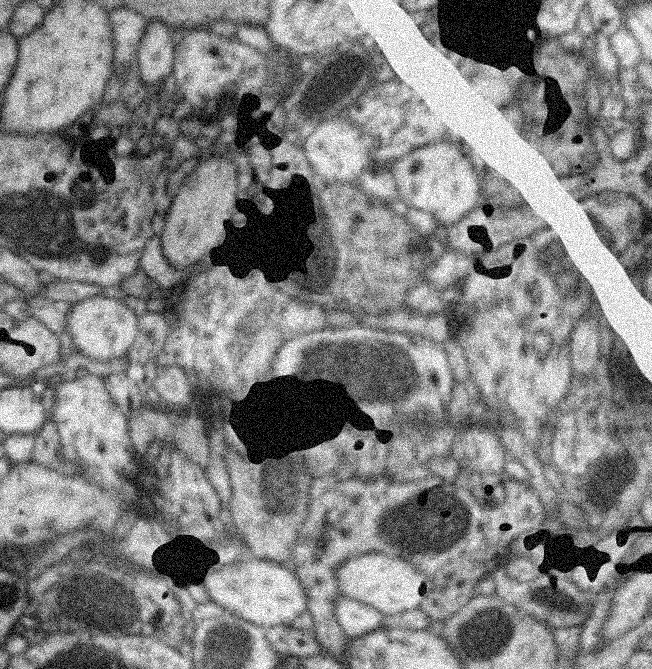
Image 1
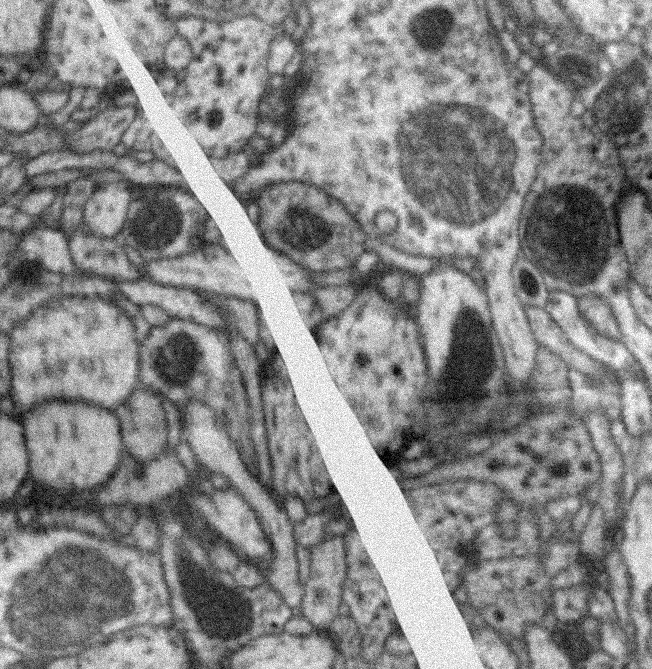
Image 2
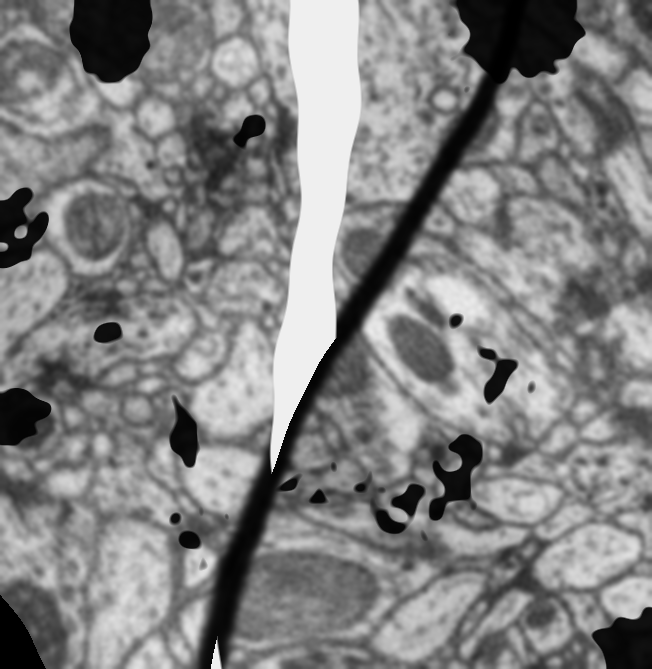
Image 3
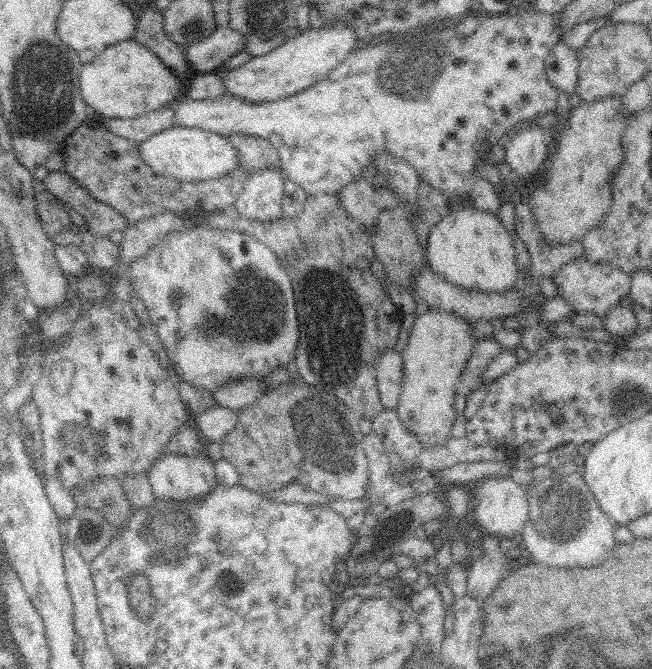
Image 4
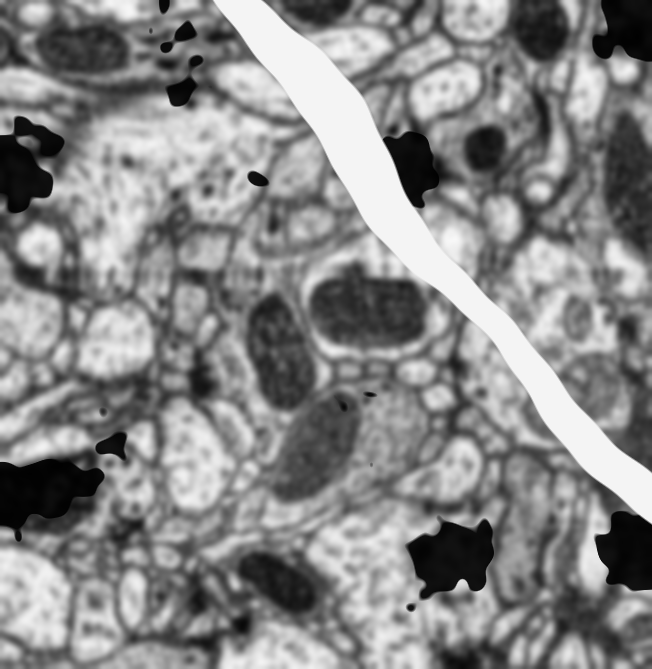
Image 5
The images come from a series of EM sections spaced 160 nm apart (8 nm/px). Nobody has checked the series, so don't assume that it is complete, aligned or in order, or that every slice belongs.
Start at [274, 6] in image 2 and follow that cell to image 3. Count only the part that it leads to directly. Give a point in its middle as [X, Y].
[228, 15]

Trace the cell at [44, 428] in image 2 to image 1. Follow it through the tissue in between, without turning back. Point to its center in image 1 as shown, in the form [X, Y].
[103, 329]

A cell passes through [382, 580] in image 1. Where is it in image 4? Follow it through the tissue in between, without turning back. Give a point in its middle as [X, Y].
[191, 155]

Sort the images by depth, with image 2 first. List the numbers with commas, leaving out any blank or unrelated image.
2, 3, 4, 5, 1

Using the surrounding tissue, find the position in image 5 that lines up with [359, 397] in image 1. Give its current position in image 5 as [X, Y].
[364, 299]

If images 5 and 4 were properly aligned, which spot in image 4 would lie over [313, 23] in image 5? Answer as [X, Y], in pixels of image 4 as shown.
[282, 61]

